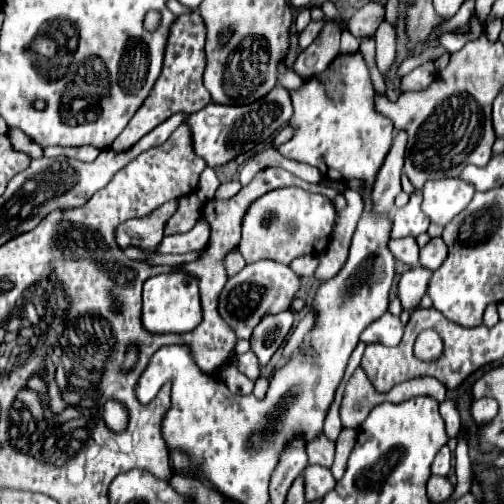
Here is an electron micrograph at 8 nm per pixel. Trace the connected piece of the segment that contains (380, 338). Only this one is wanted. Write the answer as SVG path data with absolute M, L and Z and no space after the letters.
M384 313L380 319L376 319L376 323L372 323L372 327L368 327L368 331L360 335L360 341L366 345L382 343L382 345L394 347L400 343L402 333L404 333L404 327L400 319L394 317L392 313Z

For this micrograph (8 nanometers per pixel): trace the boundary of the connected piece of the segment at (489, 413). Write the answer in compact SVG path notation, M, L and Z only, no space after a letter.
M490 397L474 400L470 406L470 415L476 425L490 423L498 415L498 402Z

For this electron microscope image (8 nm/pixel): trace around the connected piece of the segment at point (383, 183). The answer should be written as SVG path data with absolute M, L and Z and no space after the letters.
M398 131L394 137L394 145L376 177L372 201L376 205L376 211L388 211L394 207L394 197L402 191L400 187L400 175L404 165L404 149L406 149L408 135L404 131Z

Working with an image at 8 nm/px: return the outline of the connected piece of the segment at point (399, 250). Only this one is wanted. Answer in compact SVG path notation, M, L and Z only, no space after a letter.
M410 235L402 237L402 239L392 239L390 241L390 251L402 263L408 263L408 265L416 265L418 263L418 243Z

